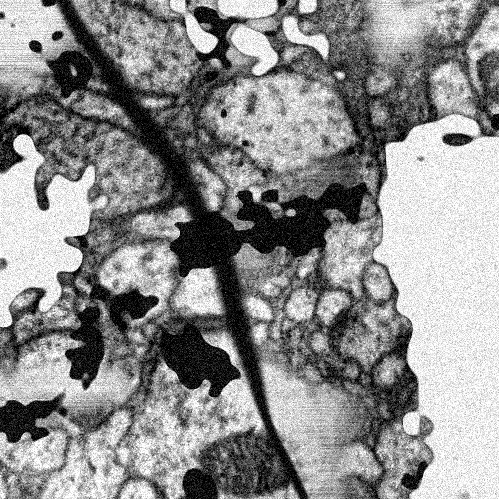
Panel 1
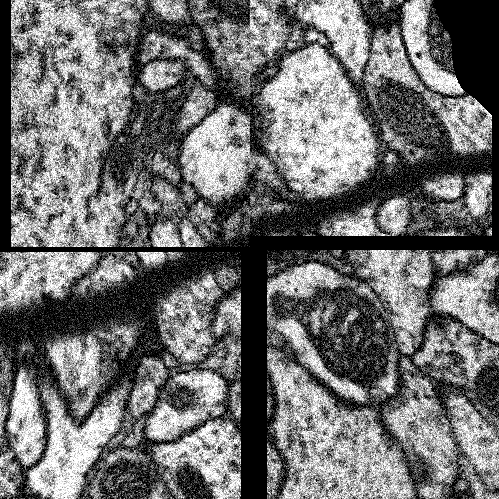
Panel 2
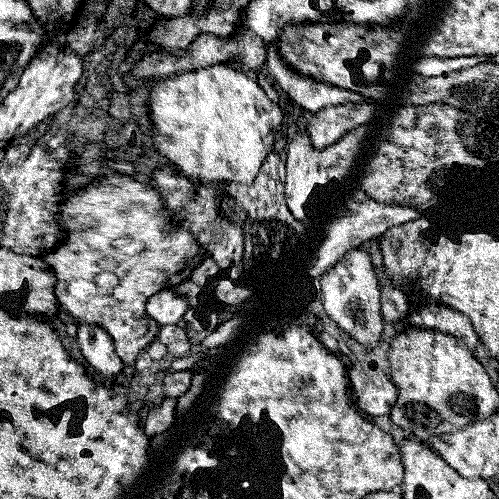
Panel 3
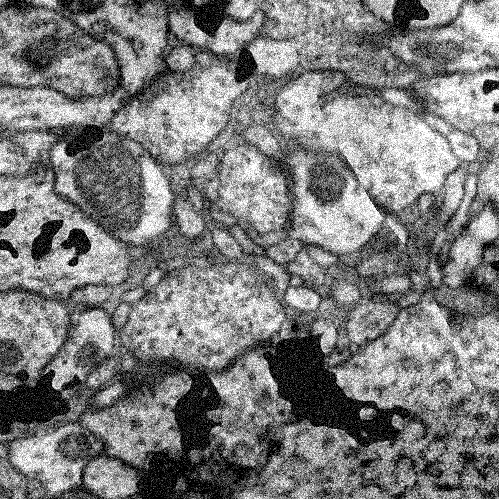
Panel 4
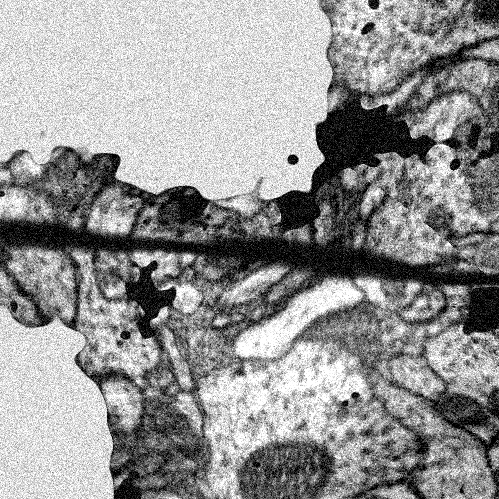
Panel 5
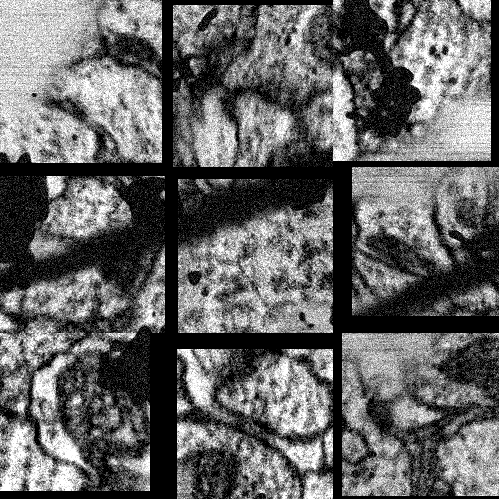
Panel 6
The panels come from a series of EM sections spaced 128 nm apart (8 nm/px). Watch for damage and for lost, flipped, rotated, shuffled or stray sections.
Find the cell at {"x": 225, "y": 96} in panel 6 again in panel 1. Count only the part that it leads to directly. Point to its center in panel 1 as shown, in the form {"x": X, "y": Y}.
{"x": 331, "y": 304}

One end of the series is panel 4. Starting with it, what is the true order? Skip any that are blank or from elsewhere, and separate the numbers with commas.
4, 2, 6, 3, 1, 5

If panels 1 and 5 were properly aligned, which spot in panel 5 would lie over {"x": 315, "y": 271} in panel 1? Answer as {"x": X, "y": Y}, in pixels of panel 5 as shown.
{"x": 179, "y": 267}

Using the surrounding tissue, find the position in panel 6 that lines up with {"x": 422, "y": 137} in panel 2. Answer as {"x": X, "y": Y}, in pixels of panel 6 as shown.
{"x": 487, "y": 374}

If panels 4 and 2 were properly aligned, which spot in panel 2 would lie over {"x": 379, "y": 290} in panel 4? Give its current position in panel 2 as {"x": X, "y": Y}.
{"x": 149, "y": 138}

